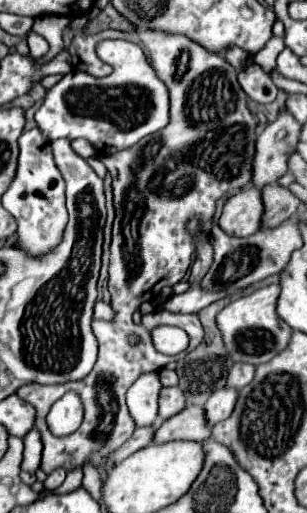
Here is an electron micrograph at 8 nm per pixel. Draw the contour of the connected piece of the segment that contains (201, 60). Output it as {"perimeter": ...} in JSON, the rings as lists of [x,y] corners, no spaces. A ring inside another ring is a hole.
{"perimeter":[[[106,29],[94,35],[78,35],[74,37],[72,45],[68,48],[68,52],[72,55],[72,65],[76,71],[86,71],[94,77],[106,77],[110,73],[110,65],[104,63],[102,59],[98,59],[96,55],[96,45],[104,39],[128,39],[134,41],[138,45],[144,47],[148,61],[152,63],[156,75],[164,81],[164,85],[170,91],[170,123],[160,129],[158,133],[152,133],[150,137],[138,141],[134,147],[130,149],[122,149],[118,153],[114,153],[112,159],[104,159],[104,155],[100,157],[100,161],[104,163],[104,167],[108,171],[114,171],[114,179],[112,179],[112,193],[114,193],[114,211],[116,211],[116,219],[114,219],[114,227],[112,227],[112,245],[110,245],[110,267],[108,267],[108,291],[110,291],[110,305],[114,309],[114,317],[110,321],[100,321],[94,319],[92,321],[92,329],[94,335],[98,339],[100,351],[98,351],[98,361],[94,365],[94,369],[90,371],[90,375],[86,375],[80,381],[70,381],[64,385],[38,385],[38,383],[30,383],[30,385],[22,385],[18,389],[18,397],[28,401],[30,405],[36,407],[36,429],[40,431],[43,451],[42,465],[40,469],[44,473],[52,473],[56,469],[82,469],[86,461],[90,461],[102,481],[106,481],[108,473],[112,471],[114,463],[108,461],[108,457],[120,449],[134,433],[136,423],[126,407],[126,391],[128,387],[138,379],[140,373],[146,371],[154,371],[154,369],[162,369],[166,363],[170,361],[178,361],[176,357],[168,357],[158,353],[152,347],[150,341],[150,330],[158,325],[176,325],[180,329],[184,329],[190,335],[190,345],[188,351],[192,351],[204,337],[204,327],[200,323],[200,317],[197,314],[178,314],[168,313],[166,309],[158,309],[154,313],[148,313],[142,317],[142,325],[136,324],[133,321],[134,311],[144,303],[150,301],[152,293],[156,295],[156,291],[160,291],[166,285],[176,285],[188,271],[190,263],[192,263],[192,255],[196,251],[196,241],[194,235],[188,231],[188,223],[190,217],[198,217],[200,221],[200,231],[210,235],[212,229],[212,219],[216,213],[216,201],[224,195],[228,195],[234,189],[242,189],[246,185],[252,183],[252,161],[254,161],[254,141],[256,141],[256,119],[252,117],[248,103],[246,103],[246,93],[242,93],[242,87],[236,81],[236,71],[230,63],[226,63],[226,59],[222,55],[216,55],[208,49],[204,49],[202,45],[198,45],[196,41],[190,41],[184,35],[170,35],[164,31],[154,31],[154,29],[144,29],[144,31],[118,31],[118,29]],[[136,335],[138,343],[132,345],[130,337]],[[66,391],[74,391],[80,395],[82,405],[84,405],[84,421],[82,425],[66,437],[54,437],[48,427],[46,427],[46,415],[50,411],[50,407],[66,393]]]}

